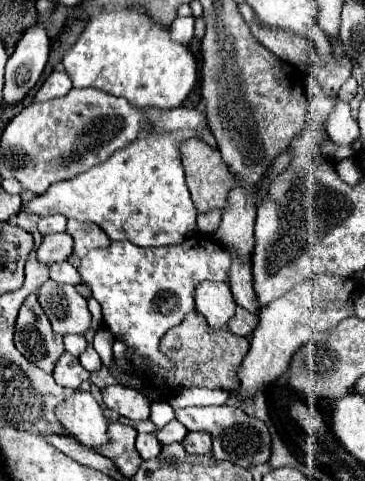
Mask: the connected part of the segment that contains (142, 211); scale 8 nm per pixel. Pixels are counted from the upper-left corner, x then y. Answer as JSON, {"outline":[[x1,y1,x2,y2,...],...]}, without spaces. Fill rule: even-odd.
{"outline":[[142,131,134,145,128,145,124,151,116,151,108,161,94,165,92,169,56,183,48,189,48,193,36,195,28,203,24,203,22,211,34,213,40,217,48,215,64,215,78,221,92,221,100,225,112,241,130,241,140,247,162,247,162,245,176,245,186,239,188,233,196,231,196,209,190,199,190,191,184,181,184,169,180,163,180,141,194,137,192,131,176,131,176,133,146,133]]}

